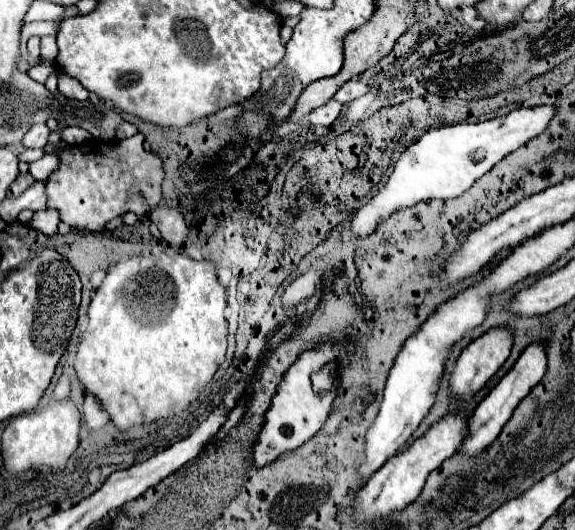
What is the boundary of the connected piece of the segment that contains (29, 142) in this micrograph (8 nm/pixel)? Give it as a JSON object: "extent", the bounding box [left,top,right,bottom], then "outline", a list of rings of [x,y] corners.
{"extent":[22,124,50,148],"outline":[[[34,124],[22,142],[28,148],[44,148],[48,144],[48,136],[50,136],[50,128],[46,124]]]}

